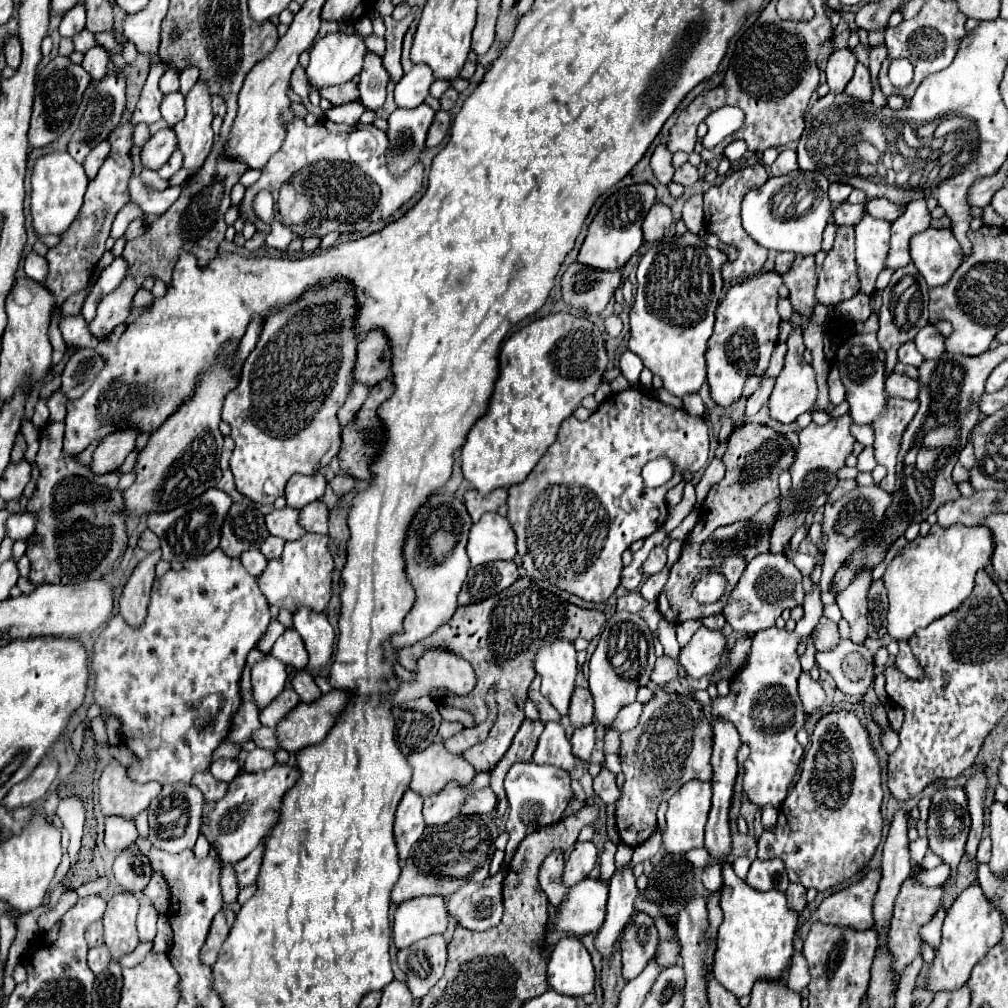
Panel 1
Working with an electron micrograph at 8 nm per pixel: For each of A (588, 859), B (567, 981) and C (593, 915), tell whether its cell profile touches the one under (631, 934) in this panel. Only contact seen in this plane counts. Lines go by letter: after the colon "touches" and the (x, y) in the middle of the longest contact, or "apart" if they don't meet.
A: apart
B: apart
C: apart

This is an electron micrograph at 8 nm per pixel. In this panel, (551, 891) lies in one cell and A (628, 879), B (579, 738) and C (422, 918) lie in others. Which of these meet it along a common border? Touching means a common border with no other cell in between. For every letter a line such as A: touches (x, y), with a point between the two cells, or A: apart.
A: apart
B: apart
C: apart

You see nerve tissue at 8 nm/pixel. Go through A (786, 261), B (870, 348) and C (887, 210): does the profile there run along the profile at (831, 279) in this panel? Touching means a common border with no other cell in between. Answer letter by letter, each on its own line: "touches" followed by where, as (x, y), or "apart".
A: apart
B: apart
C: apart

